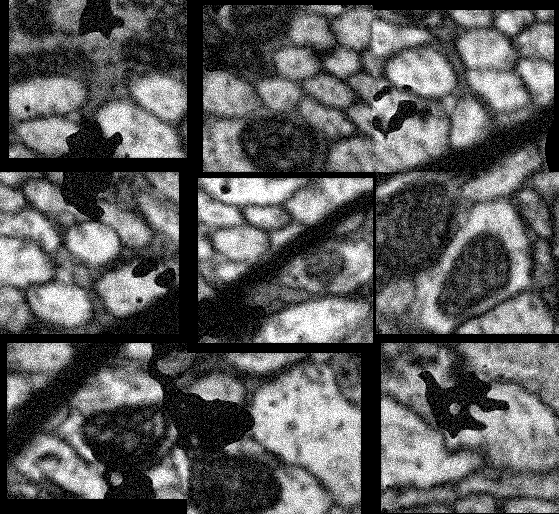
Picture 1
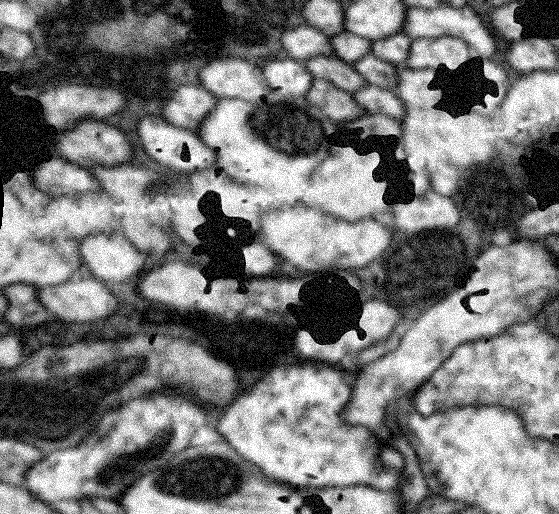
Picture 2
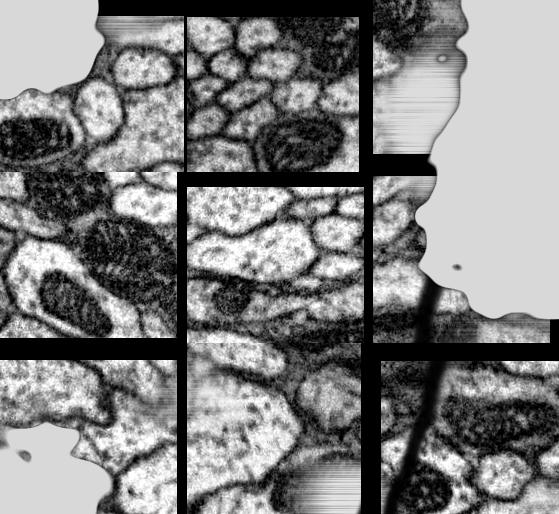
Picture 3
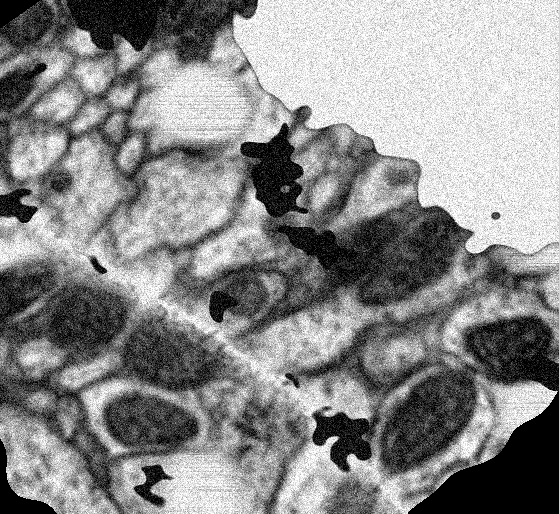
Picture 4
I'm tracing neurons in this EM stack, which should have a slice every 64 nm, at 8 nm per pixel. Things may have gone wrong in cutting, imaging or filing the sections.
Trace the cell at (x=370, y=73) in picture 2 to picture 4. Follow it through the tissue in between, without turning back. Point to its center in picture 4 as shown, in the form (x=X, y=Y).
(x=115, y=127)

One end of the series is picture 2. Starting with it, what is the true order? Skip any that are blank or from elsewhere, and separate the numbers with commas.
2, 3, 1, 4

